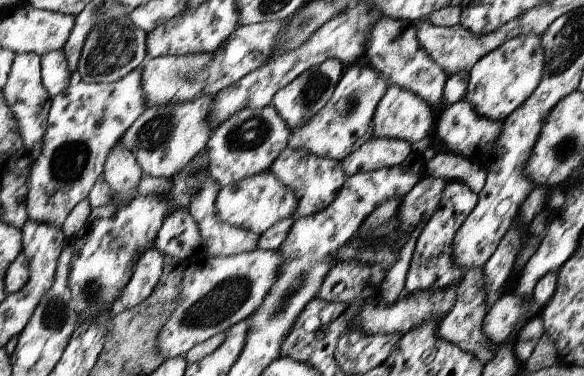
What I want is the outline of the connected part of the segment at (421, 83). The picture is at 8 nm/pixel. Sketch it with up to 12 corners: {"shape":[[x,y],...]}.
{"shape":[[382,17],[365,56],[389,85],[432,106],[449,76],[417,40],[416,22]]}

